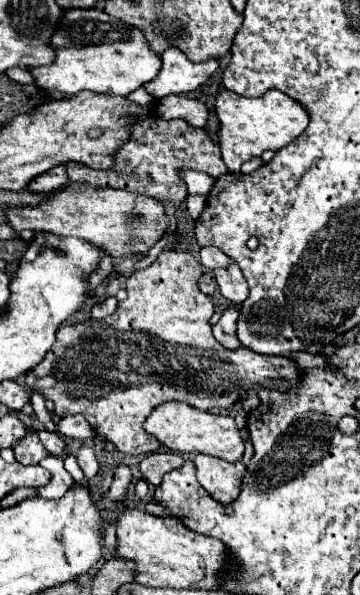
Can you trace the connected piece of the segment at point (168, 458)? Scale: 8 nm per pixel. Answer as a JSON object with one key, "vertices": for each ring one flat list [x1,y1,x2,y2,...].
{"vertices":[[153,452,153,454,149,454,149,456,141,462,139,468,141,468,143,478,145,478,149,484,159,486,163,474,167,474,167,472,179,468,179,466,183,466,183,458,181,458,181,456,177,456,177,454,173,454,173,452]]}

